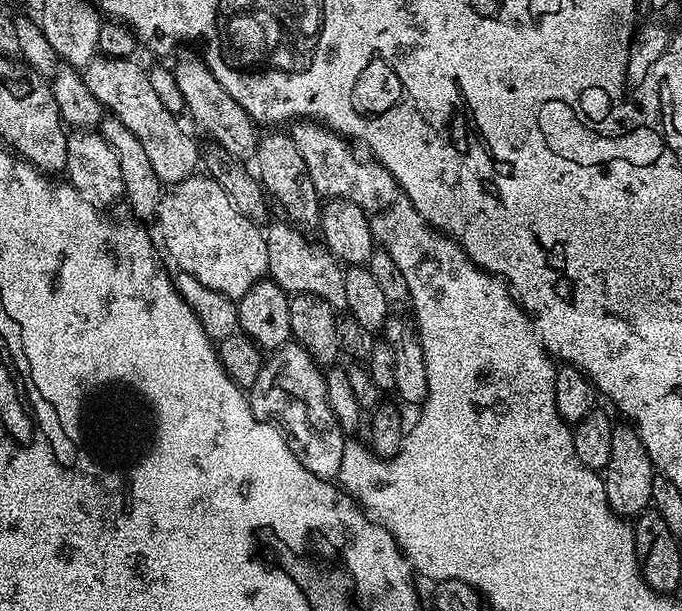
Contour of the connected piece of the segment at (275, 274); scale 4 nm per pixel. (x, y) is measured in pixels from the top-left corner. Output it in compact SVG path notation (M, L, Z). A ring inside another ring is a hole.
M291 222L269 223L264 241L268 255L268 276L279 288L292 296L314 294L337 310L346 309L345 269L339 260L324 247L323 243L311 244L303 236L301 229ZM272 224L272 225L271 225Z

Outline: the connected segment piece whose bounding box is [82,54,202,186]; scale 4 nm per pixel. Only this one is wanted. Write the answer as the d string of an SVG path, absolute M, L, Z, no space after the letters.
M98 54L82 69L86 86L90 86L90 94L98 98L101 106L111 115L127 126L142 142L142 150L146 150L150 163L154 166L154 174L158 174L161 185L180 184L188 176L197 171L202 160L202 152L196 144L180 129L177 113L166 110L162 106L157 92L150 86L147 71L135 64L135 59L120 59Z

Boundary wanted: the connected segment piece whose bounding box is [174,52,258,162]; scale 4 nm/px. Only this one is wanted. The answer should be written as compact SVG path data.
M188 52L185 56L178 56L175 57L177 60L174 73L178 89L185 99L187 115L192 115L193 122L212 139L209 141L226 154L236 157L241 162L247 161L247 156L248 159L255 157L258 131L256 132L257 125L250 118L250 114L246 114L246 110L242 110L242 106L238 106L234 98L230 98L222 82L214 78L203 55L196 53L195 56L194 53Z

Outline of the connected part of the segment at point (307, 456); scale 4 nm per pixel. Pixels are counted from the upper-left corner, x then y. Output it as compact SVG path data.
M289 342L271 353L247 397L248 405L261 422L273 424L288 437L310 474L323 480L336 477L342 466L346 434L330 410L325 373L301 344Z

